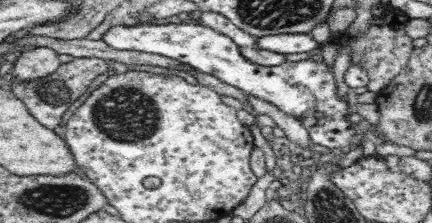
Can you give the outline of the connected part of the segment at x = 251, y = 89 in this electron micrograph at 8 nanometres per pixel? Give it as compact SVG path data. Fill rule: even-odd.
M193 21L178 25L162 22L136 26L113 25L102 39L117 50L168 56L235 86L246 95L263 100L281 113L299 120L315 145L348 150L359 144L362 135L358 124L349 119L351 113L348 100L339 95L339 84L333 67L324 60L285 60L277 66L259 66L245 60L238 51L239 46L231 42L230 38Z

